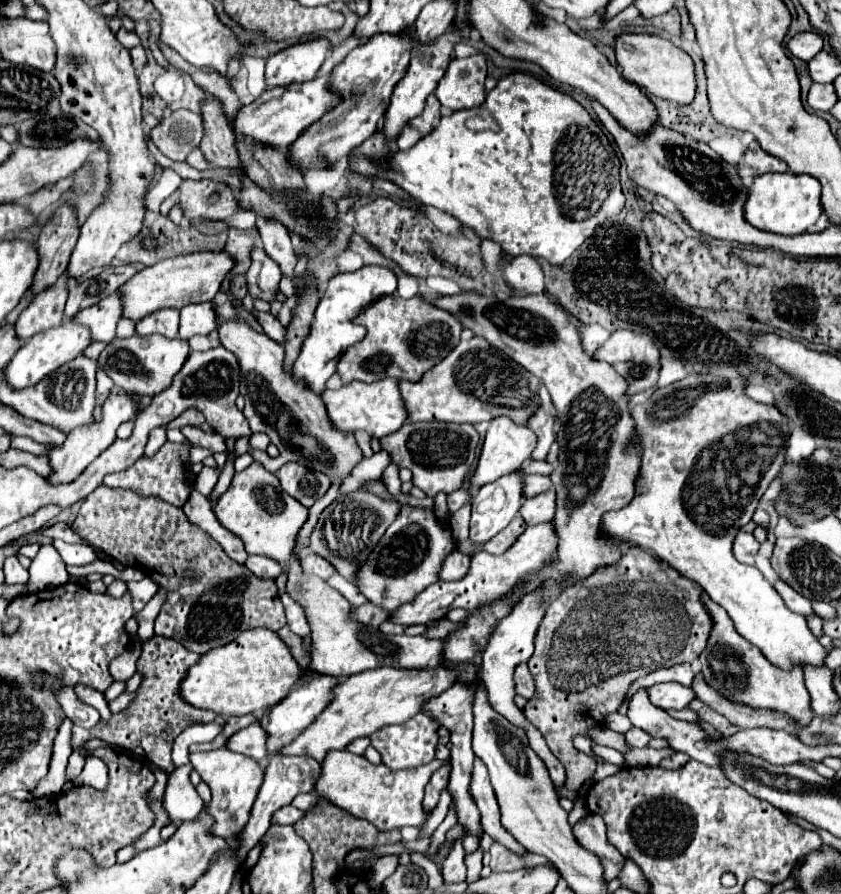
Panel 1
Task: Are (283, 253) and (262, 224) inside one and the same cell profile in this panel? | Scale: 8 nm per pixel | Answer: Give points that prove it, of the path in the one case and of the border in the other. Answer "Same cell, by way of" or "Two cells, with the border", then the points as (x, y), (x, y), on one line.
Same cell, by way of (287, 249)

